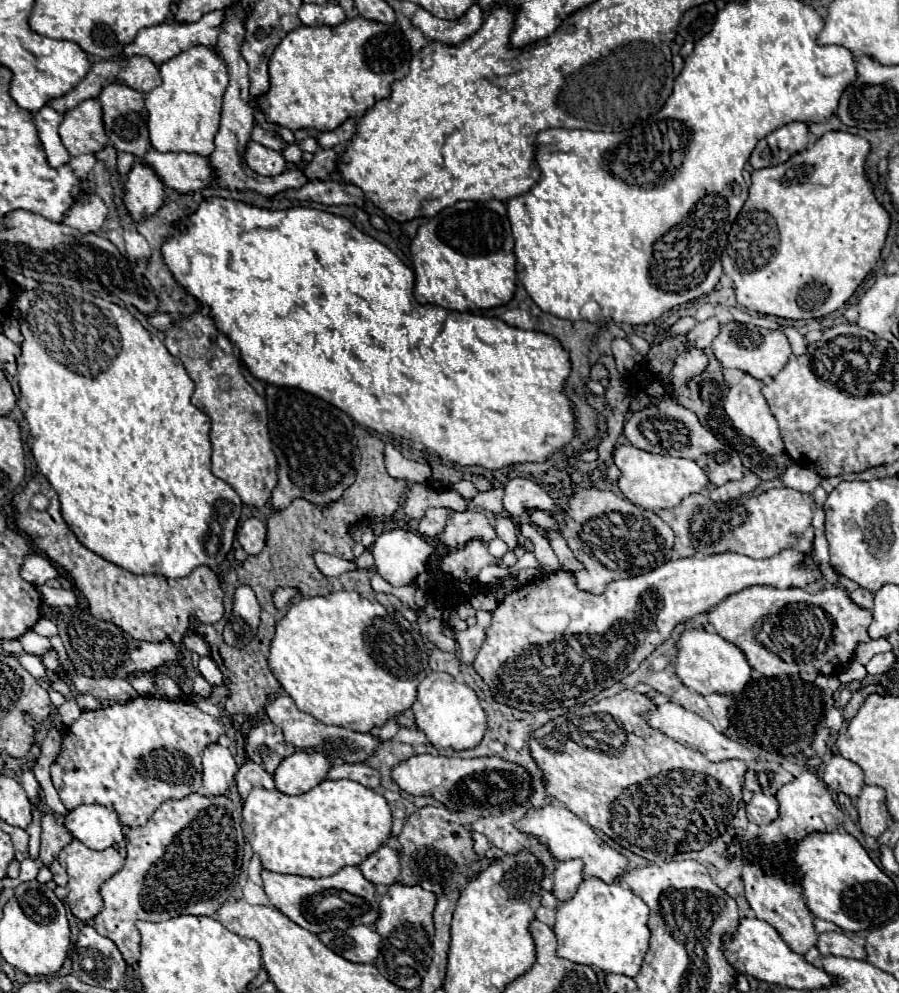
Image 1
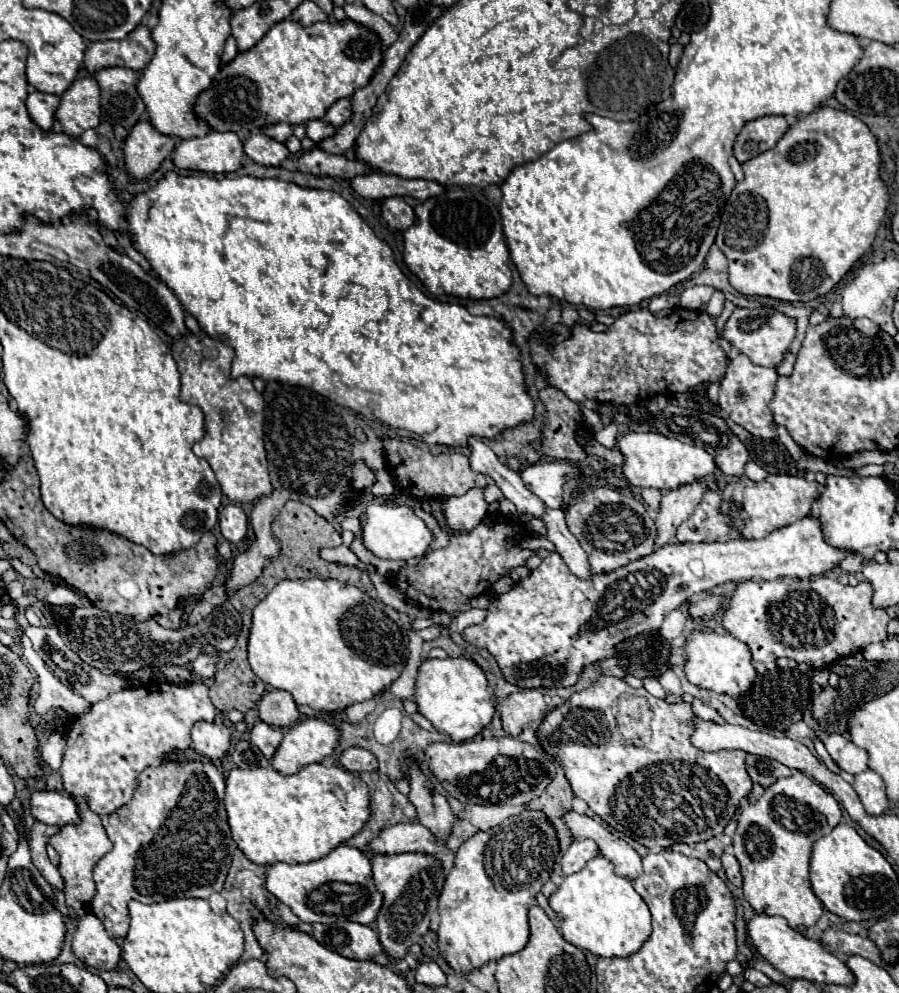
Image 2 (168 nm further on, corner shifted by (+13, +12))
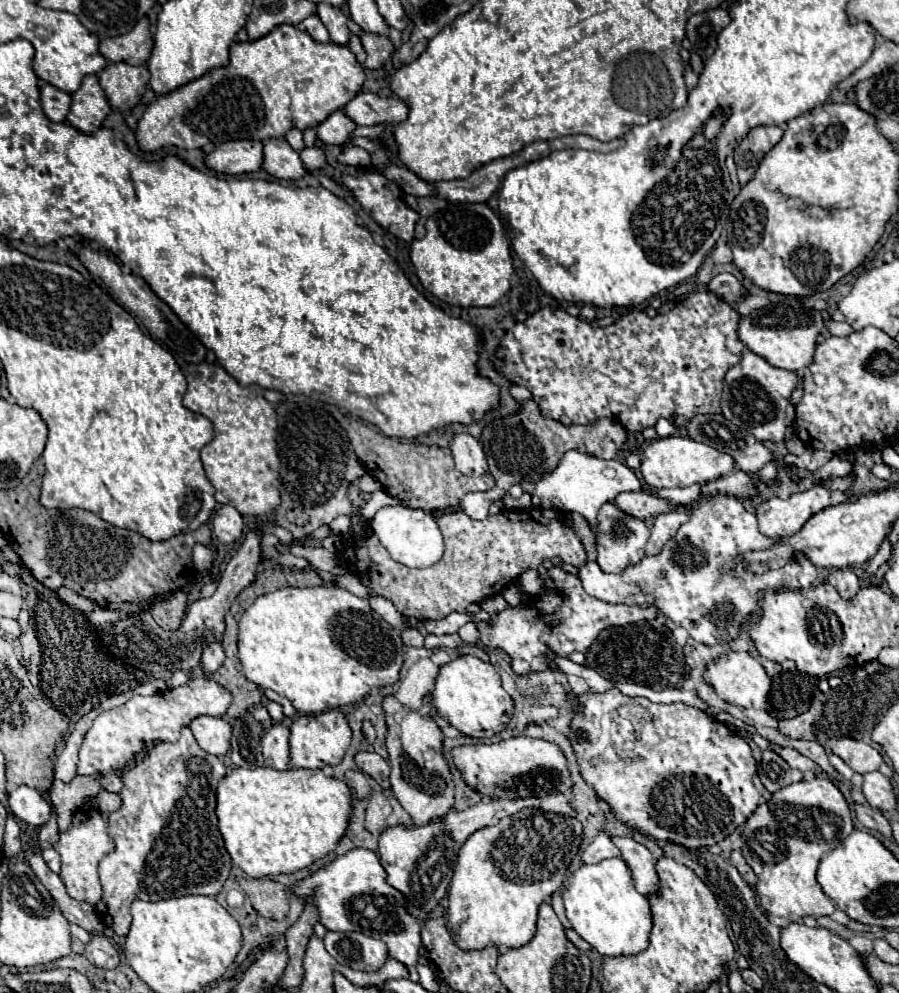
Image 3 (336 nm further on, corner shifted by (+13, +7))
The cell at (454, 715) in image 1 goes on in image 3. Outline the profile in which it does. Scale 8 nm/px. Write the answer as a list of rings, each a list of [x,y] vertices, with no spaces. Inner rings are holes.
[[[462,655],[440,667],[432,697],[436,709],[444,713],[456,729],[478,739],[494,737],[496,733],[504,731],[514,715],[514,699],[504,691],[496,667],[472,655]]]

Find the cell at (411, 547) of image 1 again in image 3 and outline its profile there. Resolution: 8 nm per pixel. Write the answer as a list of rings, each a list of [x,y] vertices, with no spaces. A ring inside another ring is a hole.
[[[406,505],[382,507],[372,519],[372,529],[378,535],[380,543],[388,549],[392,559],[406,567],[430,567],[436,561],[440,561],[444,553],[444,541],[442,541],[440,527],[434,521],[432,513],[426,509],[412,509]]]

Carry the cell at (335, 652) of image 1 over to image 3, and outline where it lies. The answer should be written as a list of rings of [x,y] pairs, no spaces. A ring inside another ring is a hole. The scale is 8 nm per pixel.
[[[284,587],[284,589],[278,589],[274,593],[266,593],[266,595],[258,597],[244,611],[244,615],[238,623],[238,657],[240,657],[240,663],[244,667],[244,675],[252,683],[256,683],[260,689],[274,689],[278,695],[290,699],[298,713],[320,713],[320,711],[326,711],[326,709],[332,709],[332,707],[350,705],[350,703],[360,701],[364,695],[368,695],[368,691],[372,687],[382,687],[382,685],[388,685],[388,683],[396,683],[400,667],[402,667],[400,647],[402,647],[400,635],[370,609],[368,599],[360,599],[360,597],[348,593],[346,589],[340,589],[340,587]]]

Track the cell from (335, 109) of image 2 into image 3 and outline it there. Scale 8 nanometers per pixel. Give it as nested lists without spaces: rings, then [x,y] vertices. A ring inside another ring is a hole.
[[[358,93],[346,105],[346,115],[356,121],[356,125],[398,125],[406,121],[408,105],[396,95],[380,97],[378,93]]]

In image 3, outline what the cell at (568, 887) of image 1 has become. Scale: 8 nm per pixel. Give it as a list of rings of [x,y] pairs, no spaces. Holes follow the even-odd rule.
[[[600,831],[598,837],[584,849],[582,853],[582,861],[584,863],[598,863],[610,857],[618,857],[620,849],[612,843],[612,837],[608,831]]]

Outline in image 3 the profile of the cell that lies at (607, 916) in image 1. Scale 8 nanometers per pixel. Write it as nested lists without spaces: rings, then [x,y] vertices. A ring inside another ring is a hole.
[[[614,857],[594,865],[582,865],[572,873],[570,883],[562,889],[566,917],[574,931],[586,939],[600,955],[634,955],[646,949],[652,913],[648,897],[640,895],[634,887],[632,873],[624,859]]]

